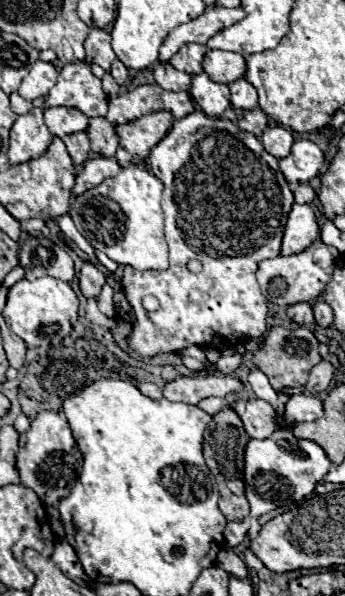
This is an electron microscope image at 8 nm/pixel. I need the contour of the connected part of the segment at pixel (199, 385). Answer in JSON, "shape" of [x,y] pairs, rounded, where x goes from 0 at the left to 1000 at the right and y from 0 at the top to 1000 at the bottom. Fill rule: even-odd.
{"shape":[[[574,628],[557,634],[522,631],[499,641],[487,641],[475,654],[475,668],[499,674],[545,674],[574,678],[580,671],[603,664],[638,664],[649,668],[667,658],[690,658],[701,651],[701,641],[678,631],[643,631],[643,628]]]}

